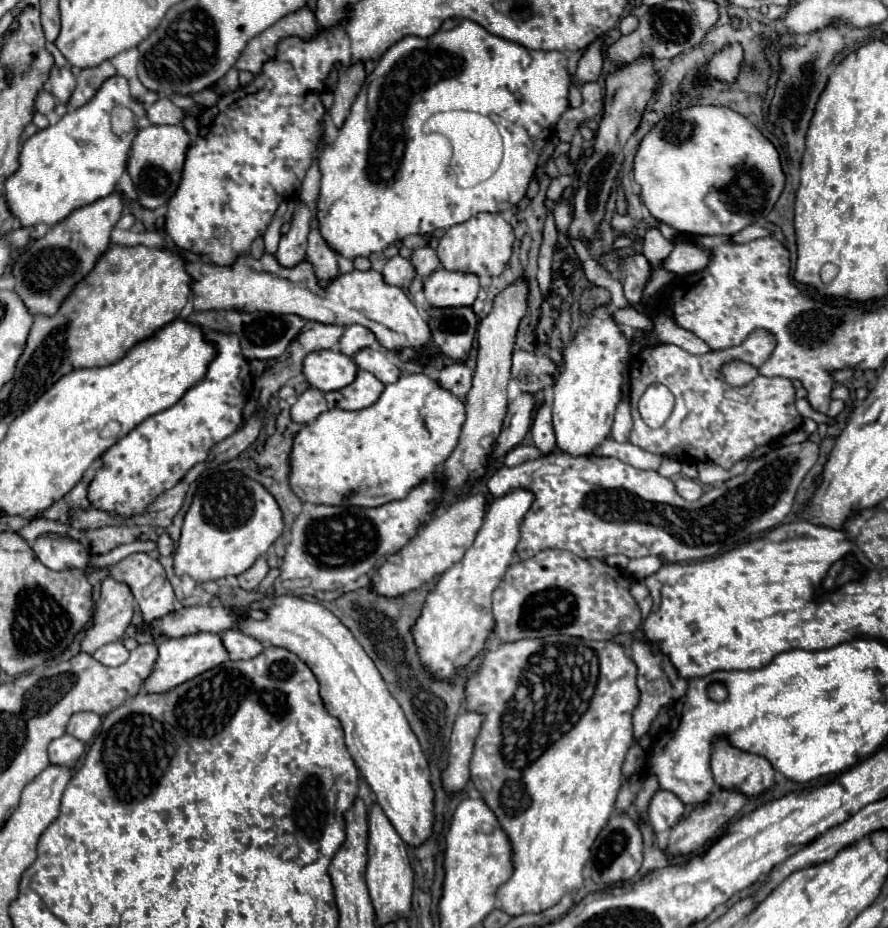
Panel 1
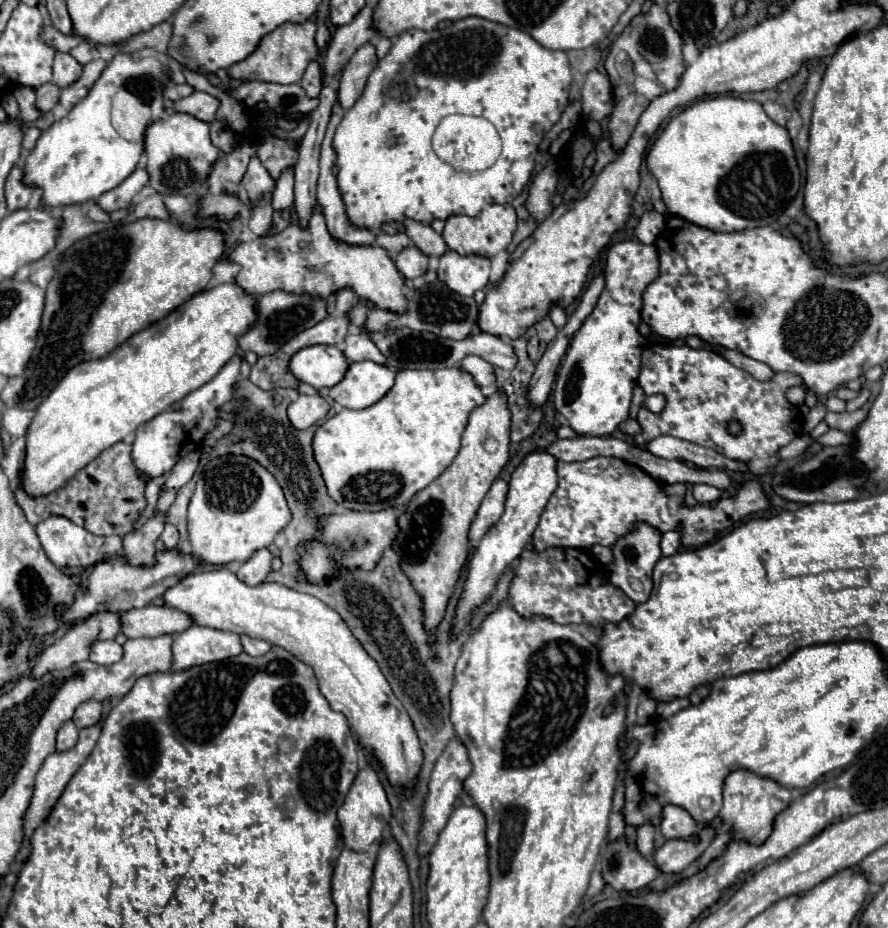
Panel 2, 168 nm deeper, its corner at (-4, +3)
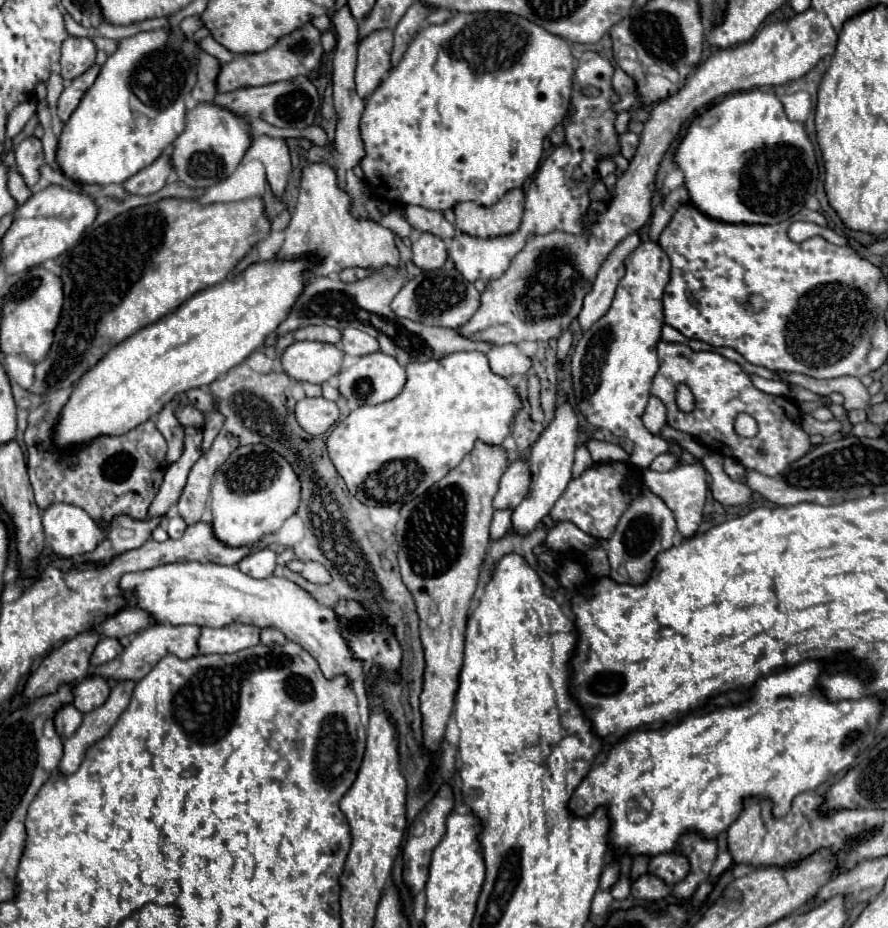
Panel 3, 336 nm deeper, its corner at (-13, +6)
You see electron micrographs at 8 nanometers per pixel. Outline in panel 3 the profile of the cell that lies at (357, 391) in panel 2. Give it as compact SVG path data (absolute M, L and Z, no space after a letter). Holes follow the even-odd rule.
M381 351L369 353L357 359L351 367L339 373L339 393L353 405L379 405L391 401L401 393L405 385L405 369L397 361Z

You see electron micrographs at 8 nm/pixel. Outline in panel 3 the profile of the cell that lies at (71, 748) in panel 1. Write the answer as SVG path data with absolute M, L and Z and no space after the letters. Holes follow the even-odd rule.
M65 705L55 715L55 727L61 737L71 737L83 721L83 713L79 713L73 705Z

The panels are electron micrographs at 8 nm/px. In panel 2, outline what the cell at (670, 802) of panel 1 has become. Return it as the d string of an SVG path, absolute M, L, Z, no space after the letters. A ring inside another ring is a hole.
M670 804L664 808L660 832L666 840L692 840L692 836L698 832L698 824L684 808Z

